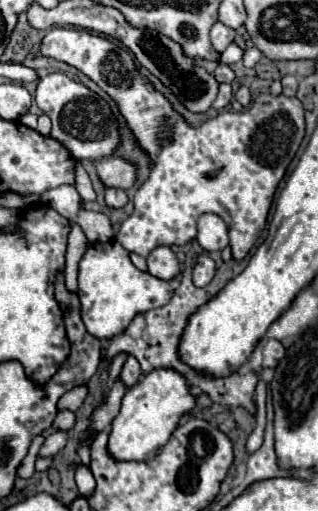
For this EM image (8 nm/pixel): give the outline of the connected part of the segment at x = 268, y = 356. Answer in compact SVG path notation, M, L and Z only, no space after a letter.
M268 340L264 344L264 360L262 360L262 368L274 368L278 364L278 360L282 360L284 356L284 346L278 340Z

